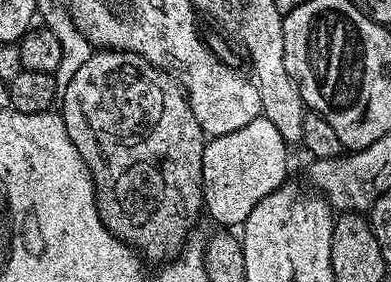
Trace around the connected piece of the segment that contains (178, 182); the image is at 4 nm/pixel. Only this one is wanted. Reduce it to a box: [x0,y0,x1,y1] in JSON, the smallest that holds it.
[61,50,205,262]

